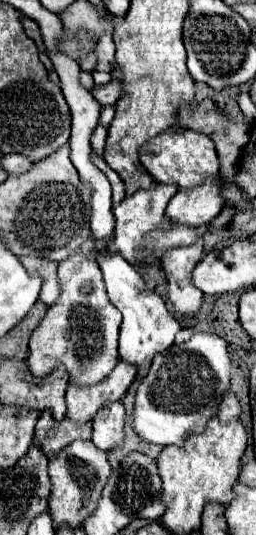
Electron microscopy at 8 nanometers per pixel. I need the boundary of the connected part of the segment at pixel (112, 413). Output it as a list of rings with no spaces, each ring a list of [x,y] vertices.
[[[108,403],[92,419],[92,443],[102,451],[112,451],[124,441],[124,407],[122,403]]]

